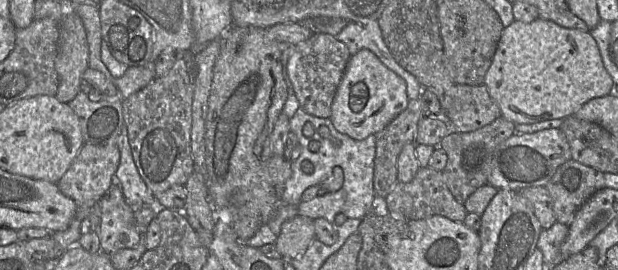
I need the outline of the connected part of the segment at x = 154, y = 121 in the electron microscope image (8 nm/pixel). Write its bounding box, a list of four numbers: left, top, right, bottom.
[122,58,194,197]

